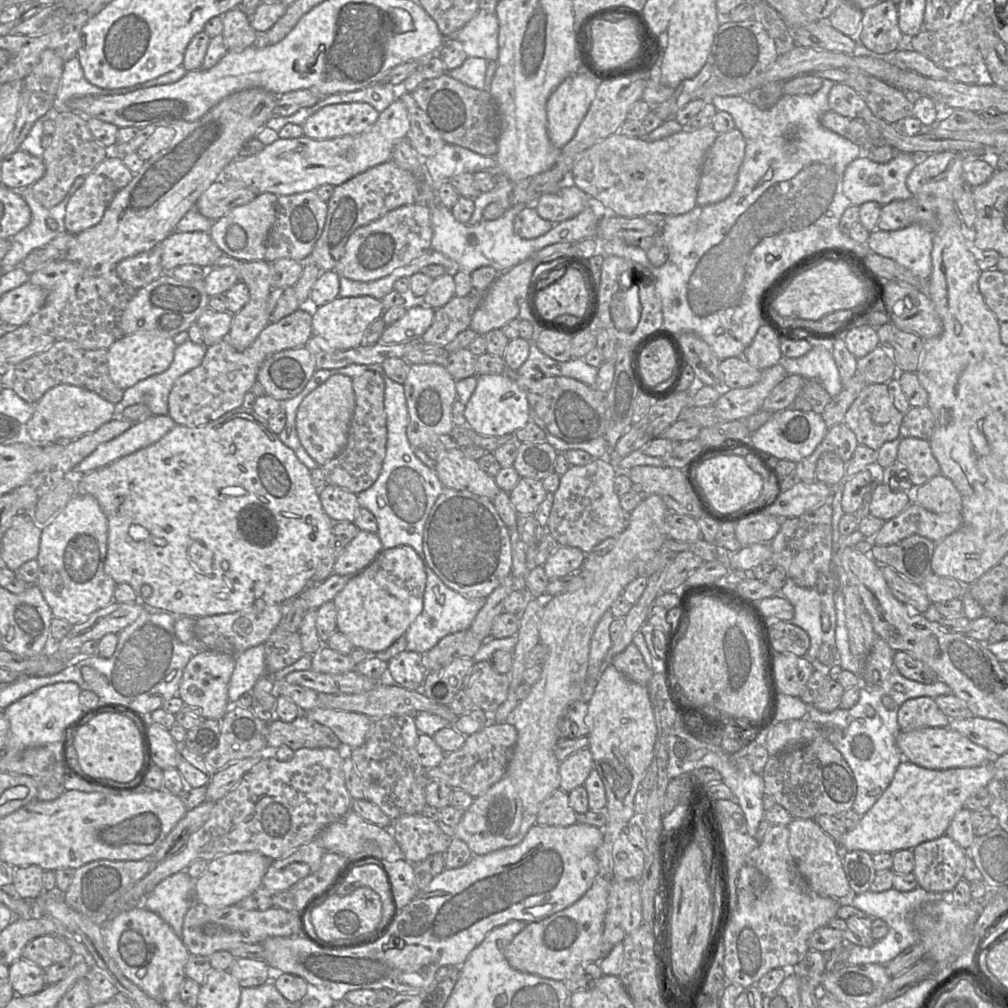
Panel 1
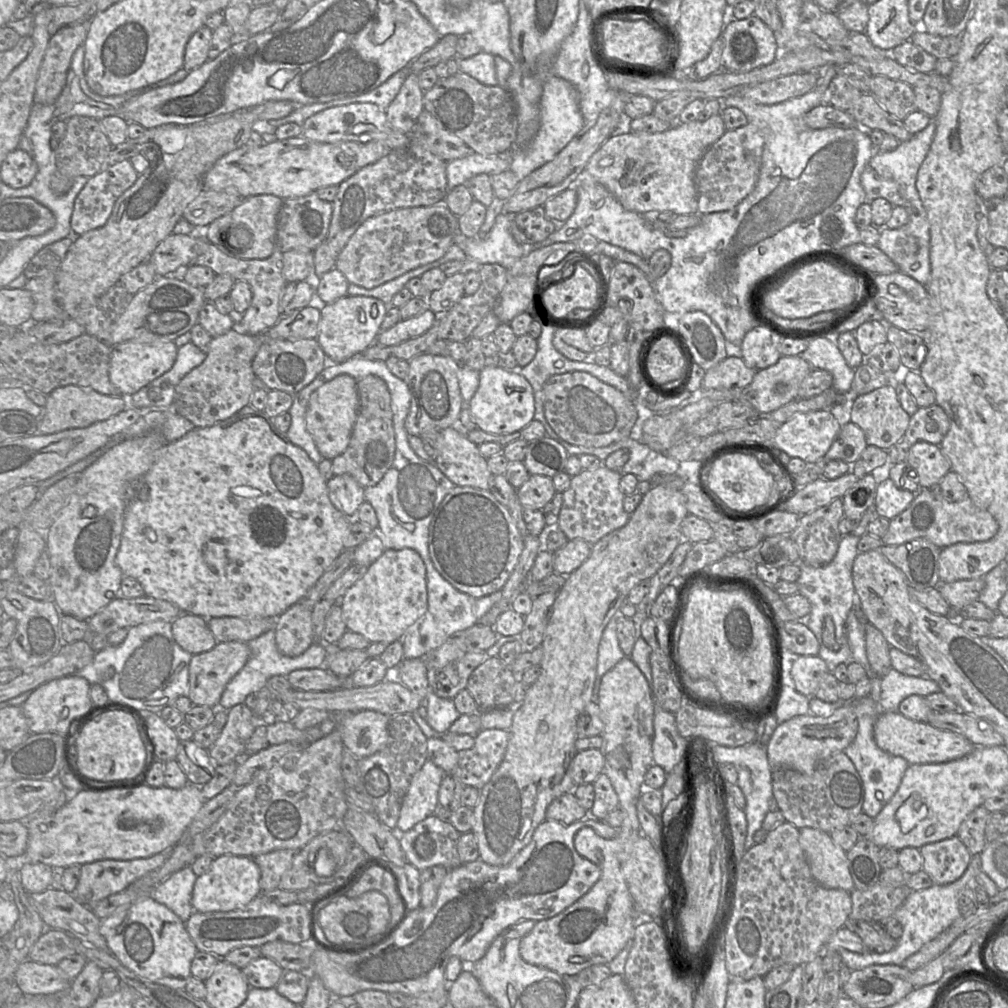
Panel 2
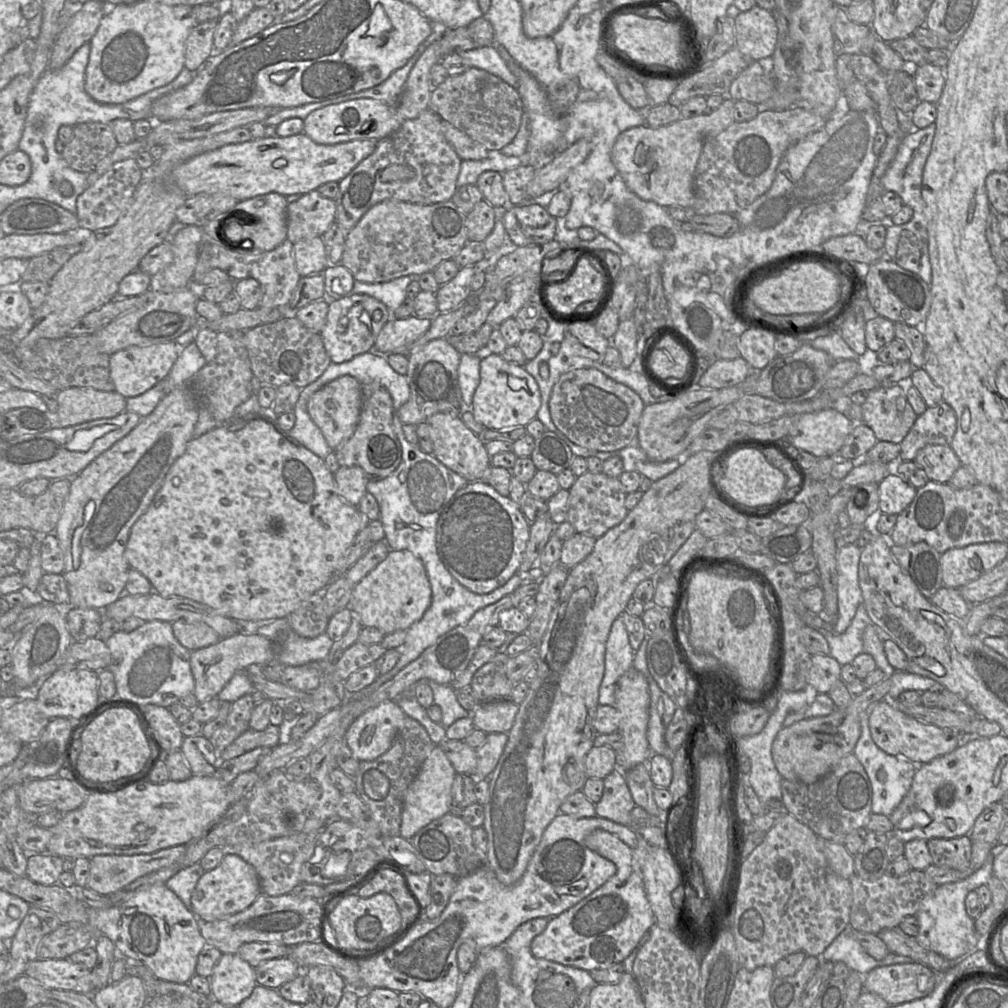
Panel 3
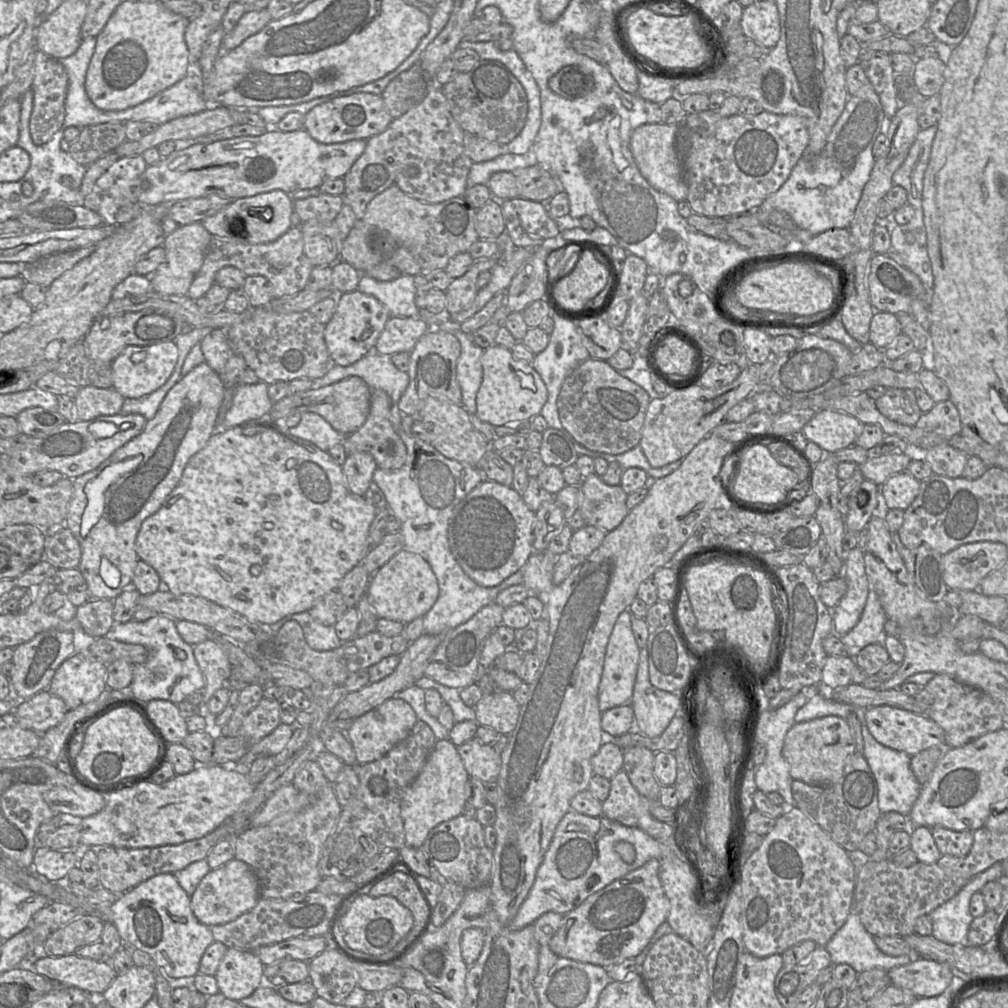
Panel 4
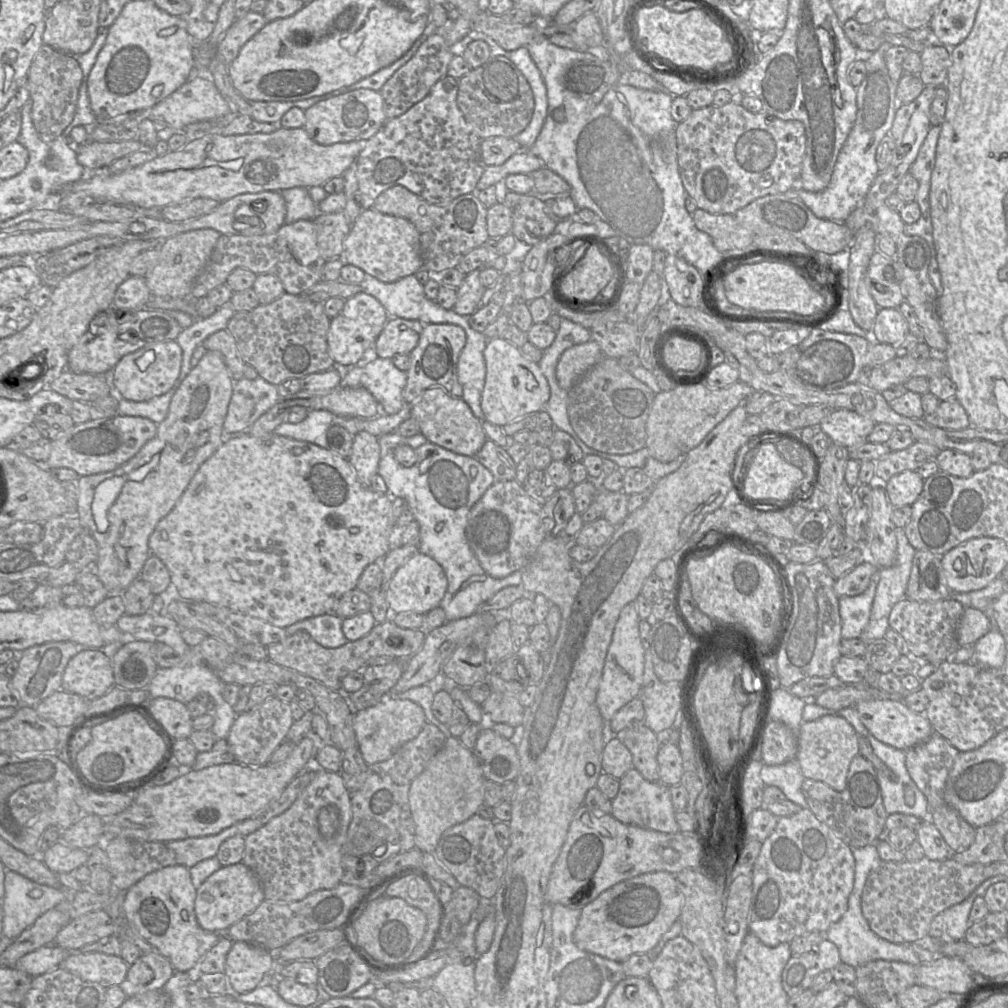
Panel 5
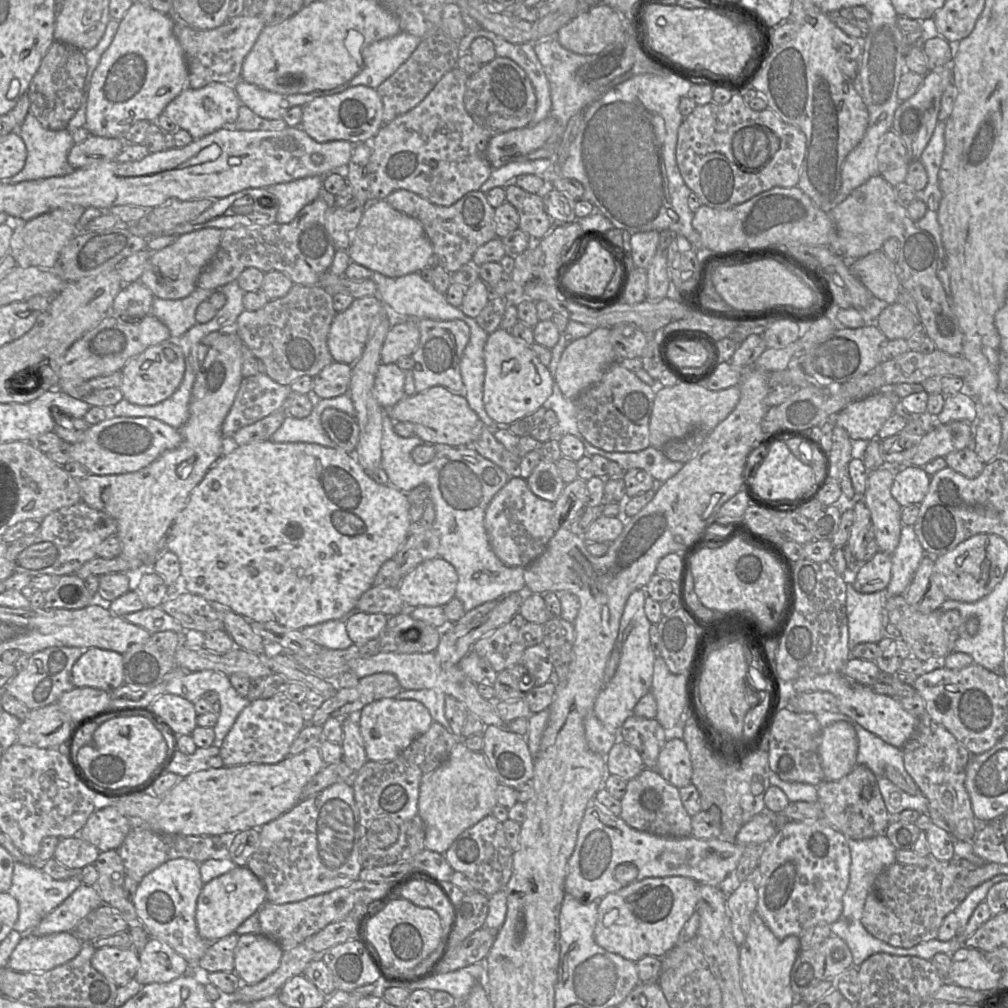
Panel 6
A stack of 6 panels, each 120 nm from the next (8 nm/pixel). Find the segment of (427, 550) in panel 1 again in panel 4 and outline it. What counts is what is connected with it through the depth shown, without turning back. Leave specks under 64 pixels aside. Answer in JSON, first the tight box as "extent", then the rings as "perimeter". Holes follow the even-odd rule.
{"extent":[447,479,535,587],"perimeter":[[[485,479],[454,508],[452,517],[448,524],[447,537],[450,550],[462,570],[478,585],[483,587],[493,587],[499,585],[509,576],[521,570],[529,557],[533,554],[534,527],[535,512],[528,508],[520,494],[518,494],[512,487],[504,486],[495,481]]]}

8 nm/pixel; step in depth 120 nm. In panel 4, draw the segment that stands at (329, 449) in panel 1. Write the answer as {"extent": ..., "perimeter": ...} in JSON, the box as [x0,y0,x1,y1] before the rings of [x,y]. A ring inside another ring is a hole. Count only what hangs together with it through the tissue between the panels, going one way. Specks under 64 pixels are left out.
{"extent":[267,376,371,436],"perimeter":[[[350,376],[334,384],[294,393],[275,402],[267,416],[272,422],[282,422],[291,413],[313,412],[323,417],[337,432],[348,436],[366,421],[370,411],[371,388],[358,376]]]}

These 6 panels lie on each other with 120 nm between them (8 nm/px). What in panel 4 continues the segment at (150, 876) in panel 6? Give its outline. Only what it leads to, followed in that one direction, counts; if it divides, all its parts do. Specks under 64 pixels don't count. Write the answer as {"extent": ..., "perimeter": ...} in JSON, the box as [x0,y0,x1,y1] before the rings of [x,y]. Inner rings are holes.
{"extent":[90,874,214,978],"perimeter":[[[175,874],[156,875],[124,894],[107,909],[90,914],[111,922],[124,946],[133,946],[147,954],[171,978],[195,977],[202,955],[214,942],[210,927],[200,923],[192,912],[191,897],[177,881]]]}

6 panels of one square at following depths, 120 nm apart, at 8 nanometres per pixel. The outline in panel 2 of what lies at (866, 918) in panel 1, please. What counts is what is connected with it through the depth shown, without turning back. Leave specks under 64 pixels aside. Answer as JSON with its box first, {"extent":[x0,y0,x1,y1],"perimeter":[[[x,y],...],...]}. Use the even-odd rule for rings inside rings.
{"extent":[844,918,897,953],"perimeter":[[[848,918],[844,927],[857,934],[871,952],[886,953],[897,945],[897,940],[886,932],[880,922]]]}

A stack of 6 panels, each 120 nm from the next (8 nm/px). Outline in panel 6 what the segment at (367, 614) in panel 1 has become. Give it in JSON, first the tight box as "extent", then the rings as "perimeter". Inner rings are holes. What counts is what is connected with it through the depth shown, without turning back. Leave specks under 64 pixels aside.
{"extent":[398,557,458,609],"perimeter":[[[442,557],[426,560],[401,580],[398,590],[408,609],[446,605],[456,593],[458,574]]]}

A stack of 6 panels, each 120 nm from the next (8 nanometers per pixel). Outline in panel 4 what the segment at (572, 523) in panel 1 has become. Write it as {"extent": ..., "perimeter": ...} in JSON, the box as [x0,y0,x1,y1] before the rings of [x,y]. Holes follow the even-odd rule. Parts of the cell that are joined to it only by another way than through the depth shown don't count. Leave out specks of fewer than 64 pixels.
{"extent":[578,473,630,532],"perimeter":[[[595,473],[583,478],[579,488],[578,511],[586,525],[610,532],[620,525],[630,511],[626,507],[628,494],[621,486],[607,485]]]}

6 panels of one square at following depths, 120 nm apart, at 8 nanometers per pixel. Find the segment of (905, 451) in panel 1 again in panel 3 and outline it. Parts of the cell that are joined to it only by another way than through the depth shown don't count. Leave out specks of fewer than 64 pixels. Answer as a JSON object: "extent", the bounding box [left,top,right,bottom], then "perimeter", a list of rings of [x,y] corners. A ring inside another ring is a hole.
{"extent":[913,445,962,483],"perimeter":[[[927,445],[920,449],[913,460],[922,468],[930,481],[948,483],[955,471],[962,465],[949,445]]]}

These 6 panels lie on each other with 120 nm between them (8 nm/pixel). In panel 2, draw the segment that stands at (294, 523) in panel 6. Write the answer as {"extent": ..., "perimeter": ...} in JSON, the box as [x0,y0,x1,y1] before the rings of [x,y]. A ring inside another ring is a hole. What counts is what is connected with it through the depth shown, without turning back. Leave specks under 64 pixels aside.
{"extent":[115,411,355,620],"perimeter":[[[264,411],[236,413],[212,426],[195,427],[179,440],[165,444],[157,451],[156,460],[149,471],[136,482],[127,504],[115,560],[124,576],[134,578],[142,585],[145,595],[171,602],[183,613],[198,615],[207,620],[213,617],[279,617],[306,595],[342,553],[352,519],[355,518],[347,517],[331,503],[327,481],[321,476],[318,464],[303,449],[292,444],[285,433],[276,429],[273,418]],[[292,512],[301,513],[303,518],[294,518]]]}

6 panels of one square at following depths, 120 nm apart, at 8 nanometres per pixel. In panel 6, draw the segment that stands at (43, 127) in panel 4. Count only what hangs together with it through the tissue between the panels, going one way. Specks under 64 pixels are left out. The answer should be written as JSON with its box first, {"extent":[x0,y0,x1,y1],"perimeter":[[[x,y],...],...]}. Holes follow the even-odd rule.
{"extent":[27,41,87,131],"perimeter":[[[58,41],[49,47],[27,92],[30,112],[44,128],[53,131],[67,128],[82,104],[87,72],[85,51]]]}

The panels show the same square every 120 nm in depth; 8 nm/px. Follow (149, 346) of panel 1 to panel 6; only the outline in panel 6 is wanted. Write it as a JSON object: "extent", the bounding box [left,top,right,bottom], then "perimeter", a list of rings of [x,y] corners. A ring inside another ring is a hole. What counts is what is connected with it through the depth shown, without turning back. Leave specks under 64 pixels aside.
{"extent":[121,338,185,406],"perimeter":[[[176,338],[151,346],[130,359],[122,368],[121,391],[123,398],[140,406],[151,406],[169,398],[179,387],[185,373],[185,359]]]}

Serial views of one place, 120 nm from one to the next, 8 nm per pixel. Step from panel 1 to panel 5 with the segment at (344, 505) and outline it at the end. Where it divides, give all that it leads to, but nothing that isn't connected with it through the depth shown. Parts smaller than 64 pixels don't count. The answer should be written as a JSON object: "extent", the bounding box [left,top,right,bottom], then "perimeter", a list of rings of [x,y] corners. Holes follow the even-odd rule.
{"extent":[348,432,380,487],"perimeter":[[[358,432],[348,458],[357,479],[364,487],[369,487],[372,478],[378,474],[380,462],[380,444],[376,436],[366,432]]]}

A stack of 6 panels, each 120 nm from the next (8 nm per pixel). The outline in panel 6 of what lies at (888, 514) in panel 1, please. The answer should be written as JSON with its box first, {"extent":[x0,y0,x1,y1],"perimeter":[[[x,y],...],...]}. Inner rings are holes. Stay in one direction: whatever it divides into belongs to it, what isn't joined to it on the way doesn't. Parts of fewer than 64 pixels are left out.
{"extent":[891,466,931,506],"perimeter":[[[909,466],[895,471],[891,495],[902,506],[923,501],[928,493],[931,476],[922,467]]]}

